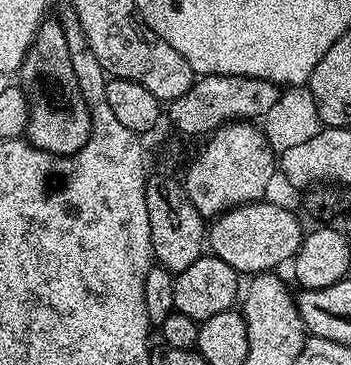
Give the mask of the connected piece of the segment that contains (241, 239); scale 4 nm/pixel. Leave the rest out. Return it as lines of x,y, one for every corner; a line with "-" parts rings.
261,200
246,206
235,206
225,214
211,219
206,230
206,246
215,257
226,260
241,276
255,276
275,271
276,266
291,263
295,258
305,231
296,226
284,226
284,210

